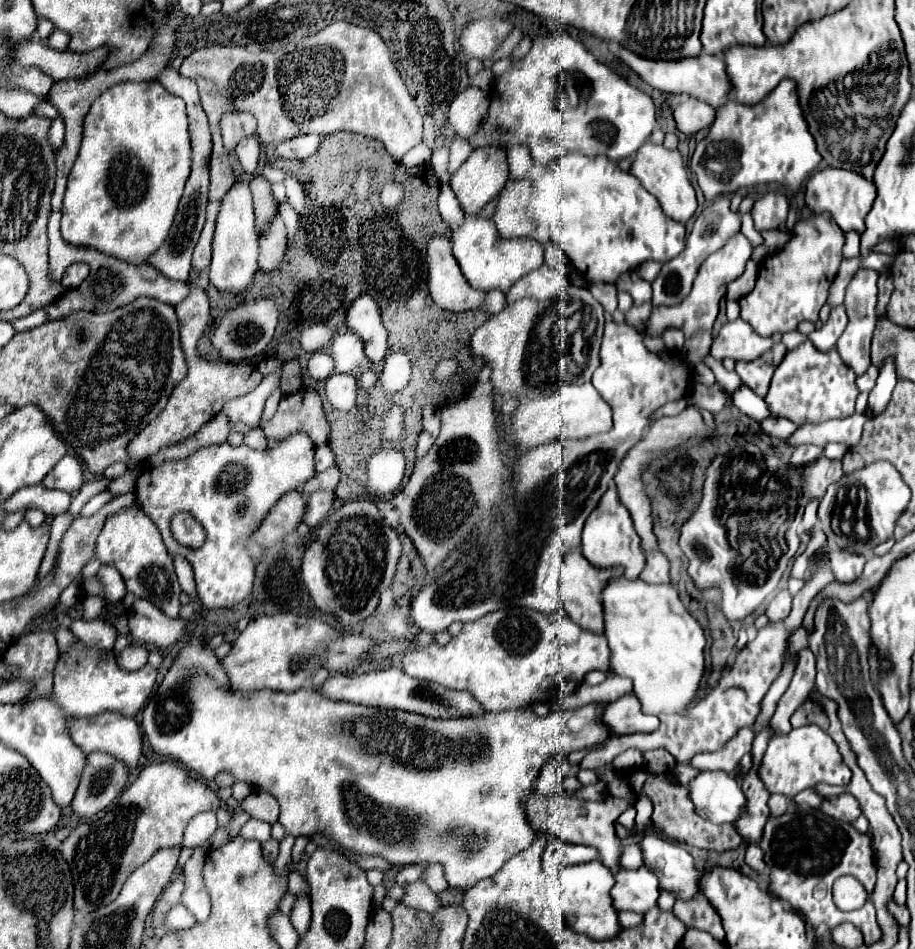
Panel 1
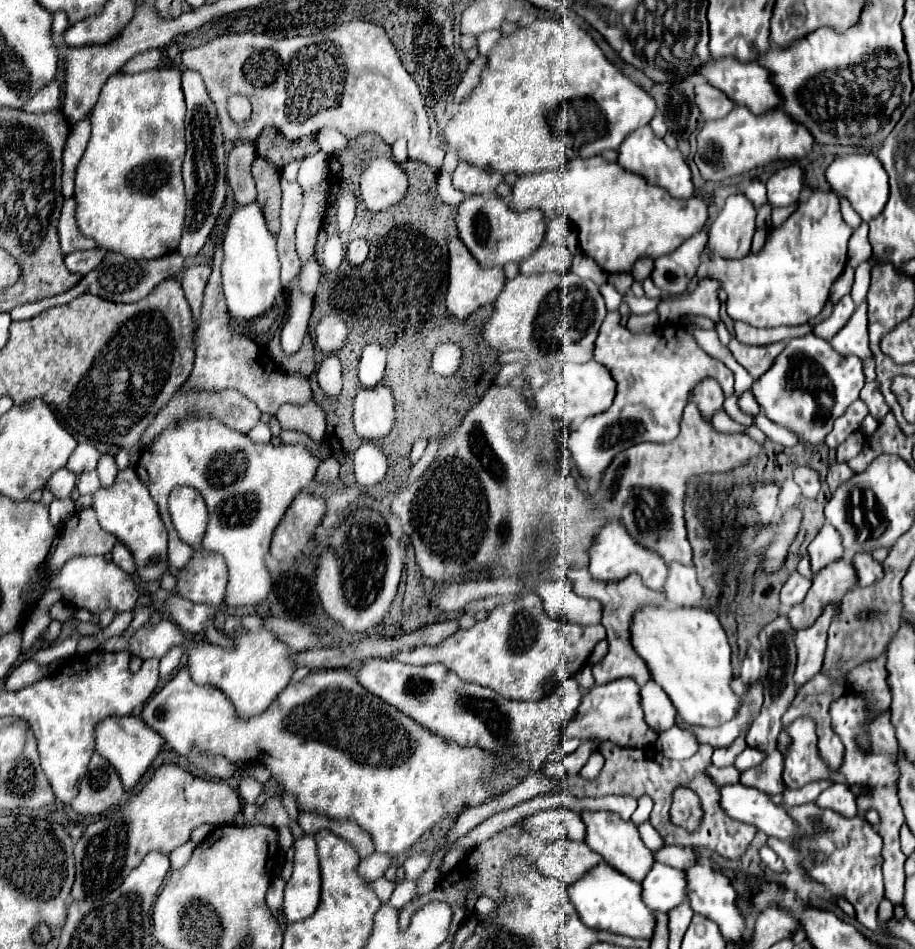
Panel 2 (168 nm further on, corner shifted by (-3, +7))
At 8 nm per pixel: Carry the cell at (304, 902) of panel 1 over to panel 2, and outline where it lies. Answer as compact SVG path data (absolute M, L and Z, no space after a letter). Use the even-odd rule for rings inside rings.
M314 836L294 842L294 872L284 890L284 914L288 922L302 922L314 914L320 902L320 866Z

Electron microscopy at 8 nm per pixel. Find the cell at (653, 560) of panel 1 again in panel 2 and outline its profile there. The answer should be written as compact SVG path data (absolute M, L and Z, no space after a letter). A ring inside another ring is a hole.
M668 562L668 576L664 582L664 596L670 606L688 606L702 602L702 588L696 582L692 566Z

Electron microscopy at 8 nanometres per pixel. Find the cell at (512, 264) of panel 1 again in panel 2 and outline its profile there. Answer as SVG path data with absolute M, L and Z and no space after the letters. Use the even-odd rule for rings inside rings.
M496 194L470 196L458 206L456 218L458 234L474 260L486 268L504 268L510 262L522 262L540 248L546 234L544 216L540 210L526 210L522 214L508 208L504 198Z

